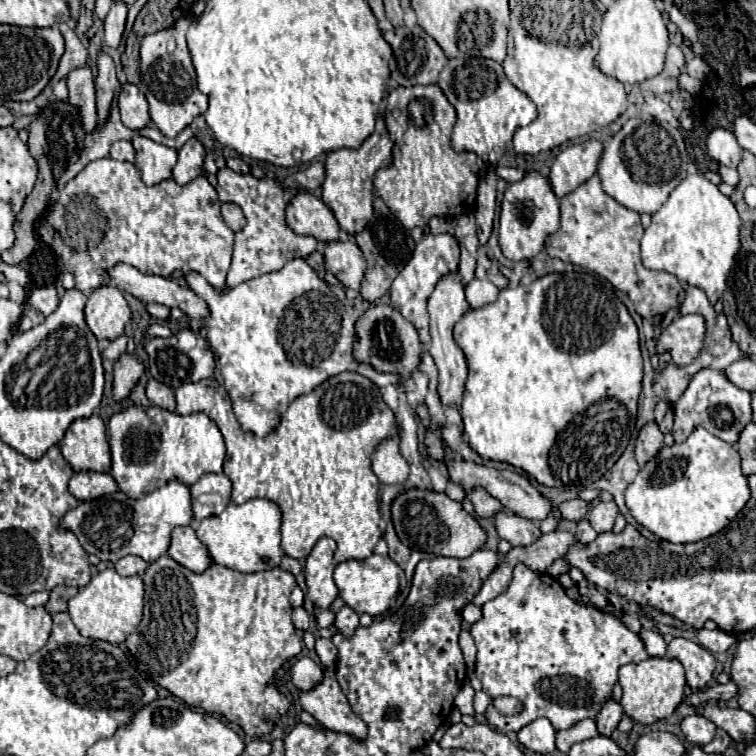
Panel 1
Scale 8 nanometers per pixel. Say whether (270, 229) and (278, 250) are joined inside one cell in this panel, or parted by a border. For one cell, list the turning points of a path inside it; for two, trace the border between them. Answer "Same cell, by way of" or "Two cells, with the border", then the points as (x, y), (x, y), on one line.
Same cell, by way of (276, 245)

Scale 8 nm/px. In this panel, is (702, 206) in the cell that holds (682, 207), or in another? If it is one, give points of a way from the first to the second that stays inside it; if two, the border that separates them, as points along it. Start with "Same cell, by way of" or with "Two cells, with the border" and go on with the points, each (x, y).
Same cell, by way of (692, 207)

